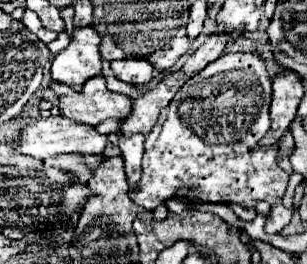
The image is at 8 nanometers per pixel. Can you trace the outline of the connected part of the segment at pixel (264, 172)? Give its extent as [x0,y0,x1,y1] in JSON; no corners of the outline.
[130,53,288,211]

